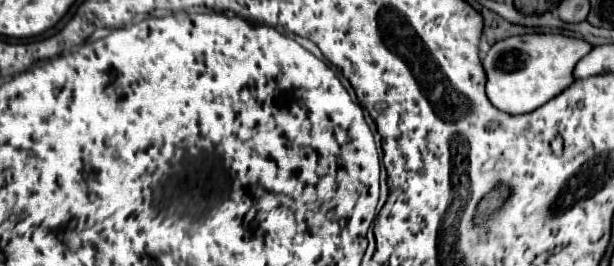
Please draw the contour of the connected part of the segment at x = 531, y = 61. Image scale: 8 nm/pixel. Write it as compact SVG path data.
M518 35L490 47L482 59L486 71L486 95L494 107L508 115L524 115L572 85L574 65L588 55L590 43L564 35Z

